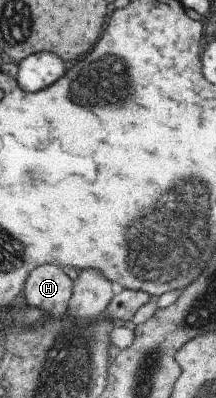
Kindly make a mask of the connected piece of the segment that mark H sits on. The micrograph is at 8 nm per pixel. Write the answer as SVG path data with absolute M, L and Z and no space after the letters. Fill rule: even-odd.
M42 264L34 268L26 279L22 300L26 306L42 310L50 319L66 314L72 298L73 281L63 272L60 265Z

